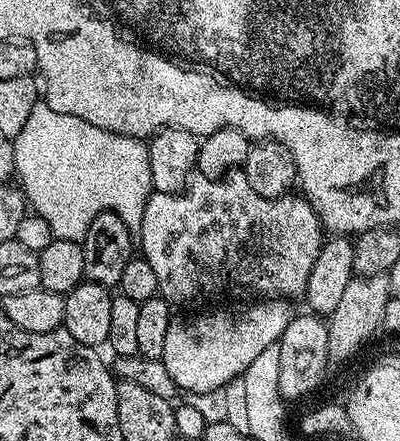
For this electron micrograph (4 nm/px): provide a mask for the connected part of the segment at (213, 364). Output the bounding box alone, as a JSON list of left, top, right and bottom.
[161,297,295,395]

